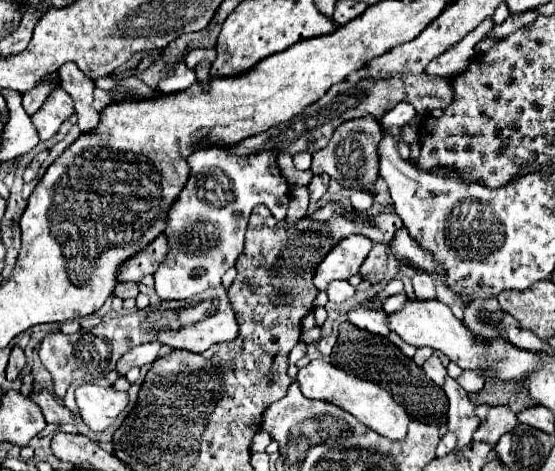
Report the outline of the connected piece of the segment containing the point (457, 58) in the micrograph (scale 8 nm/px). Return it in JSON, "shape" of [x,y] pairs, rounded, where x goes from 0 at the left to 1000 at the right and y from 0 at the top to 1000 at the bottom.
{"shape":[[[879,36],[856,64],[843,72],[818,102],[784,123],[768,142],[768,153],[778,161],[818,163],[836,153],[843,132],[858,117],[856,98],[883,64],[890,59],[886,36]]]}

